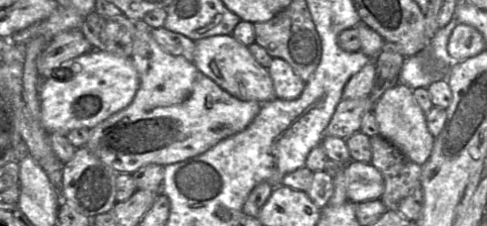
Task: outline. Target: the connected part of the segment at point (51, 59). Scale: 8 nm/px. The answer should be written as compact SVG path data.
M73 29L61 32L55 35L49 41L46 49L38 58L37 60L38 72L44 79L49 77L54 78L56 77L57 79L67 79L68 77L70 77L70 71L63 70L63 68L61 68L61 64L63 62L79 57L82 54L91 51L92 49L93 48L91 43L85 38L84 34L80 29Z

